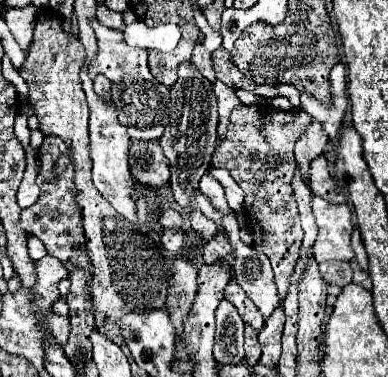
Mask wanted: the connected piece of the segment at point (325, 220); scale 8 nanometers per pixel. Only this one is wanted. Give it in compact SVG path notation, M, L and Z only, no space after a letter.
M315 198L313 200L313 214L315 214L315 220L317 220L317 228L319 228L317 242L315 242L315 260L317 262L351 260L355 256L355 252L351 248L353 224L351 224L351 210L349 210L349 206L347 204L335 206L335 204L329 204L323 198Z

